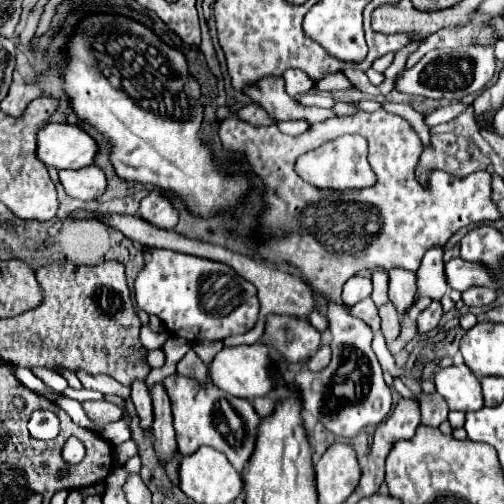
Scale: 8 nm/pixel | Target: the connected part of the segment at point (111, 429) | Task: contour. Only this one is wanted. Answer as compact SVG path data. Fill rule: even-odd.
M123 420L113 422L113 424L107 424L105 430L97 430L97 432L99 432L103 438L107 438L109 442L113 442L115 446L131 438L131 432L129 432L129 428L127 428L127 424L125 424Z

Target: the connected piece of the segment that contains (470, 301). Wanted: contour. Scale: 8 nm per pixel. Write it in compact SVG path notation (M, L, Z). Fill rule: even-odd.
M475 286L475 288L469 288L463 292L463 302L467 306L489 306L495 302L495 298L497 298L495 290L481 288L481 286Z

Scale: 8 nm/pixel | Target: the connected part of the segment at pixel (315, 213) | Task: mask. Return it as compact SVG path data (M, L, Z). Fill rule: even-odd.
M385 110L372 113L359 111L357 116L341 116L331 118L309 126L301 136L283 134L277 126L261 126L253 128L247 122L231 116L223 120L219 126L219 138L223 148L231 154L245 154L247 162L265 182L265 200L267 210L261 216L261 248L259 254L271 262L289 262L301 270L301 276L307 284L311 284L317 292L321 292L327 300L341 302L341 286L347 278L355 276L359 270L389 270L389 268L405 268L409 272L417 272L421 266L423 254L431 246L443 246L447 240L467 224L477 224L485 220L503 218L497 206L491 202L491 174L485 170L474 172L465 178L449 176L447 172L429 172L429 184L423 186L415 178L417 160L421 158L421 142L413 134L413 128L403 118ZM345 134L359 134L369 142L369 162L375 168L377 184L371 188L357 190L357 196L337 196L337 198L321 198L311 194L311 184L303 182L295 172L295 162L300 155L315 150Z

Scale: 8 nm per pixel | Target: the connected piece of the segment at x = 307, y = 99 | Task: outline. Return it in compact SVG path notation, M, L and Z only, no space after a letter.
M309 91L298 98L298 102L304 106L317 106L320 108L330 109L335 105L333 99L327 99L326 95L318 94L317 92Z

